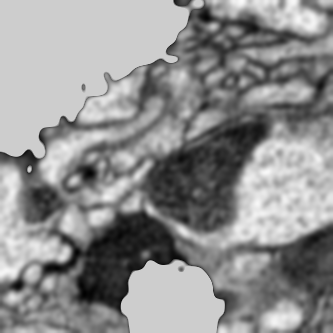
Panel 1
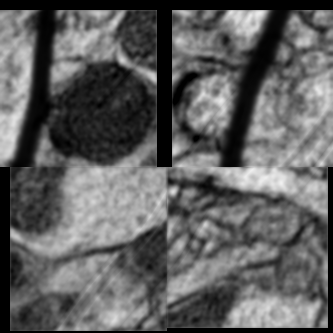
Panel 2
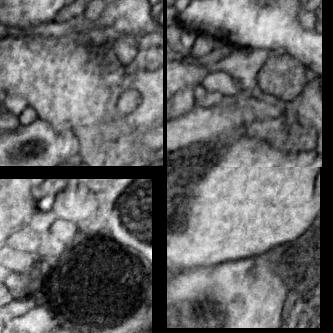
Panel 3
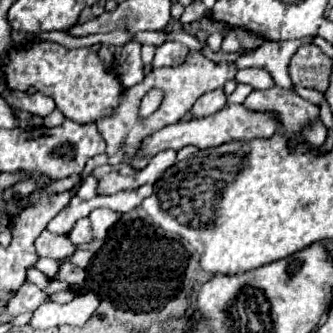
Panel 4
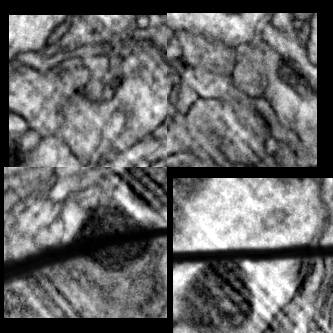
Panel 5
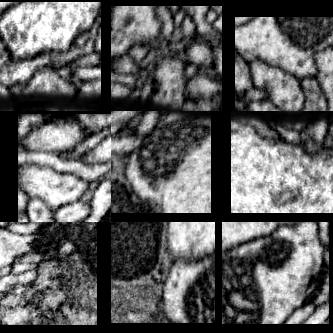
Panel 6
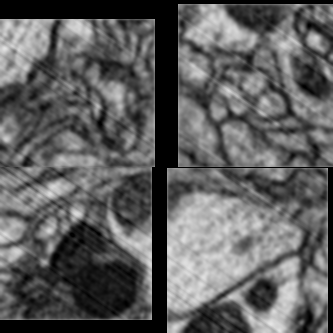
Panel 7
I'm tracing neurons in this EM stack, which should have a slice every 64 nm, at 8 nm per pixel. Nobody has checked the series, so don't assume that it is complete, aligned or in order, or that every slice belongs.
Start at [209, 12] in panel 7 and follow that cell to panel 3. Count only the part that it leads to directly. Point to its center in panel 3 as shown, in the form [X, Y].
[259, 11]

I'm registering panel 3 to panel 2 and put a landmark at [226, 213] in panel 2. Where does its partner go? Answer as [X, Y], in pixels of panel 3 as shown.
[239, 67]

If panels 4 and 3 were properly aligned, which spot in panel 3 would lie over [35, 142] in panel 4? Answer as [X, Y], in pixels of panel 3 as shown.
[9, 138]

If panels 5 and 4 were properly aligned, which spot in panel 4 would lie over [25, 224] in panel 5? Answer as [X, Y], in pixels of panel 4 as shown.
[49, 216]

